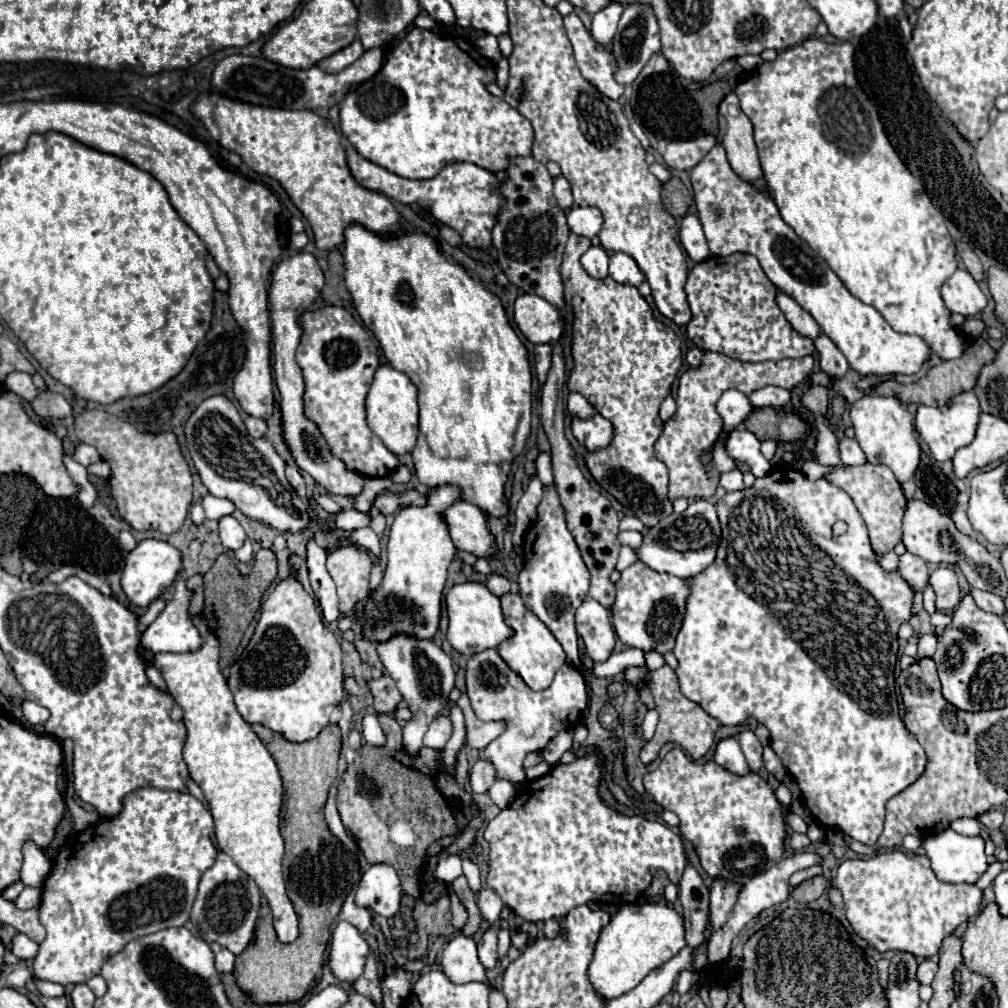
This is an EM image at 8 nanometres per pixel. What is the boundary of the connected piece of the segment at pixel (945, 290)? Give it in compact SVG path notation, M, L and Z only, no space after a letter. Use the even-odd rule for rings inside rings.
M956 270L942 286L942 300L950 312L974 316L986 308L986 296L966 270Z

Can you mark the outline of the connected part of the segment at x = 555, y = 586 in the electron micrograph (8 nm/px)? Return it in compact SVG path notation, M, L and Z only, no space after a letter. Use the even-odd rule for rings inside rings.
M554 486L544 488L544 498L538 506L538 520L524 536L524 550L526 552L532 550L532 558L530 562L524 564L518 576L520 596L524 604L550 628L556 640L564 646L566 662L578 666L580 658L576 646L578 634L576 634L574 614L588 594L590 576L588 576L588 568L584 568L580 550L576 548L576 542L572 540L572 534L566 528L564 508L556 496Z

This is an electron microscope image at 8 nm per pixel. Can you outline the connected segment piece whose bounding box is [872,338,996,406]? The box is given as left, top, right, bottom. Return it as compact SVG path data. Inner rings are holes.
M976 338L970 346L970 350L960 358L960 360L950 360L950 362L940 362L938 366L932 366L928 370L928 374L916 382L916 384L908 384L908 386L902 386L894 380L888 380L880 386L876 386L872 390L872 394L878 394L878 396L894 396L894 398L900 398L902 404L926 404L926 406L944 406L950 398L954 398L956 394L960 392L968 392L976 386L976 380L980 376L980 370L982 366L990 364L992 360L996 358L996 352L992 350L992 346L984 340L984 338Z

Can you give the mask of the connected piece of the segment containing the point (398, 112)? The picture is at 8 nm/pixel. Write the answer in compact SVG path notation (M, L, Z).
M414 28L390 50L384 66L372 80L348 92L346 102L340 106L340 130L360 156L402 178L430 178L452 162L470 162L490 172L504 170L508 156L530 156L534 132L520 112L486 90L484 74L486 80L490 74L490 82L494 82L496 70L492 62L490 72L484 72L484 66L482 54L462 38L438 38L430 30Z

